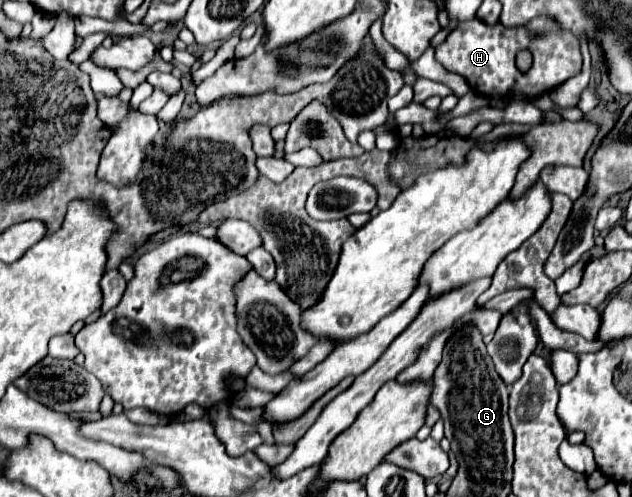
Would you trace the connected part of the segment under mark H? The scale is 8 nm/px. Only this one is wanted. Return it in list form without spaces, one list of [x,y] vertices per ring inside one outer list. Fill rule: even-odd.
[[[538,16],[536,20],[530,20],[528,28],[504,28],[500,22],[490,26],[482,20],[462,22],[460,28],[456,26],[448,34],[448,38],[440,46],[436,46],[436,60],[446,70],[464,76],[474,92],[488,98],[510,98],[510,94],[518,92],[528,100],[534,100],[564,84],[582,68],[578,36],[574,36],[566,28],[558,28],[556,18],[552,16]],[[528,46],[534,46],[534,62],[528,72],[520,72],[516,68],[516,54],[528,50]]]

